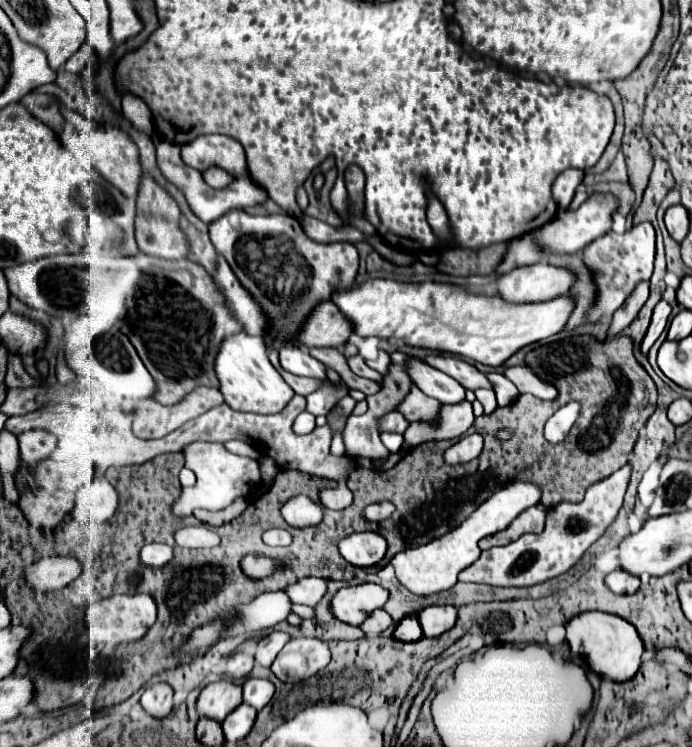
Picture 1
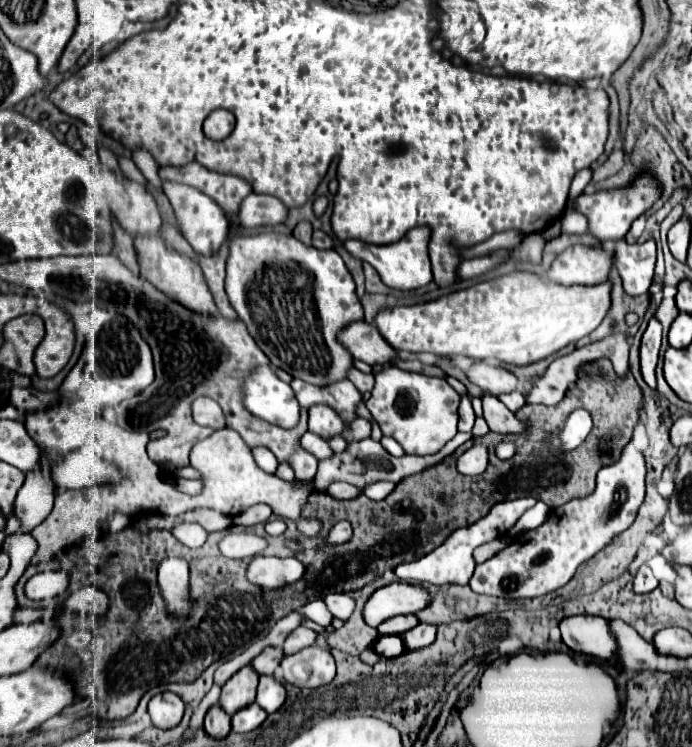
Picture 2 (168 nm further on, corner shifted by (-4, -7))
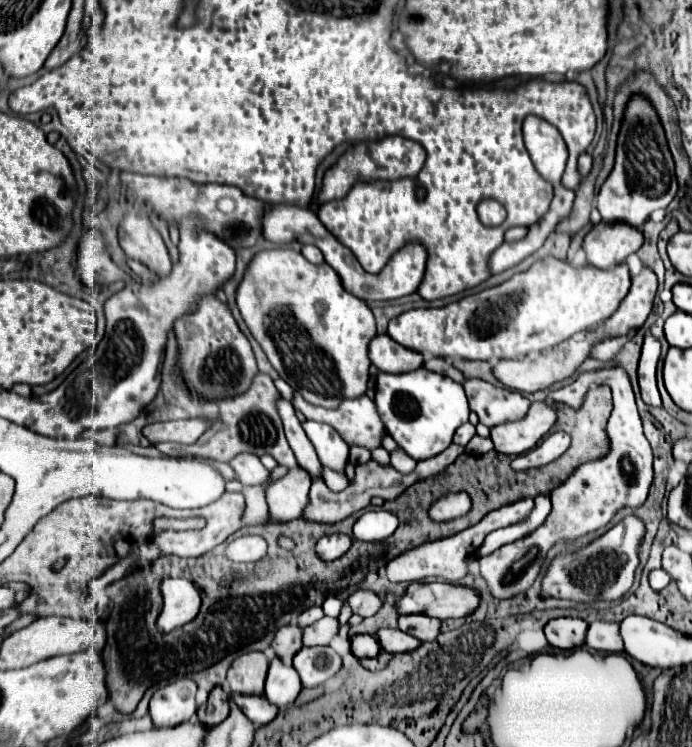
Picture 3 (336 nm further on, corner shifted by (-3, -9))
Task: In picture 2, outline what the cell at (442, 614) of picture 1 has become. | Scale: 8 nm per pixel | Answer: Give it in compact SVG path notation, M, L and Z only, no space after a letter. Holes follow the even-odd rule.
M417 624L415 628L403 632L403 642L407 644L407 650L415 648L425 648L437 638L437 628L435 624Z

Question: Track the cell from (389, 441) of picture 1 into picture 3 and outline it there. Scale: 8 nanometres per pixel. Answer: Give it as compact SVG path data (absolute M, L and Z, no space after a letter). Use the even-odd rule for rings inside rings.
M404 450L392 452L390 456L392 456L392 466L394 466L400 474L410 474L410 472L414 472L416 462L414 462L414 458L410 458Z

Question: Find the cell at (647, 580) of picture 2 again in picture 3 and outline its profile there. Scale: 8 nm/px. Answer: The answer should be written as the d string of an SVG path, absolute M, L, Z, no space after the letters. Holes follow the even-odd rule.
M662 568L650 572L650 586L652 586L654 590L662 590L662 588L666 588L668 584L670 584L670 576L668 576Z

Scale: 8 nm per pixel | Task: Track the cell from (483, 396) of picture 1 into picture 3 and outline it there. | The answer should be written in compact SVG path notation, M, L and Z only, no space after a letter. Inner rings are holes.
M548 400L532 402L530 412L522 422L496 426L492 430L494 448L496 452L502 452L502 454L520 456L532 450L538 444L538 440L542 440L550 432L556 420L558 420L558 410L554 402L548 402Z

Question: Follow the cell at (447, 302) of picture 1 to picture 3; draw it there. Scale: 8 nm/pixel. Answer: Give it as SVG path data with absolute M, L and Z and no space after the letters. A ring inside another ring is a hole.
M548 256L534 262L526 272L482 290L480 296L466 296L444 308L408 310L390 320L388 336L420 354L466 360L516 360L530 352L548 350L560 340L604 322L618 310L628 290L630 274L626 264L618 264L614 270L598 270L594 266L574 268L564 260ZM476 314L480 314L480 326L472 324Z

